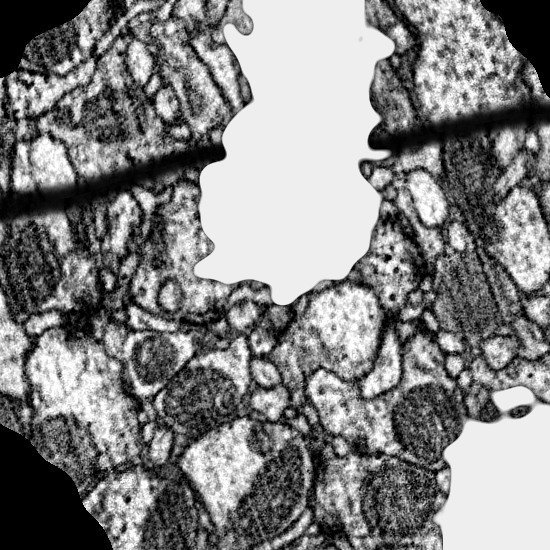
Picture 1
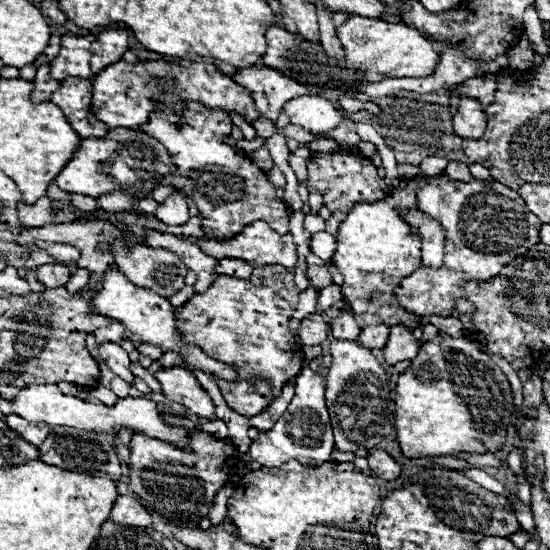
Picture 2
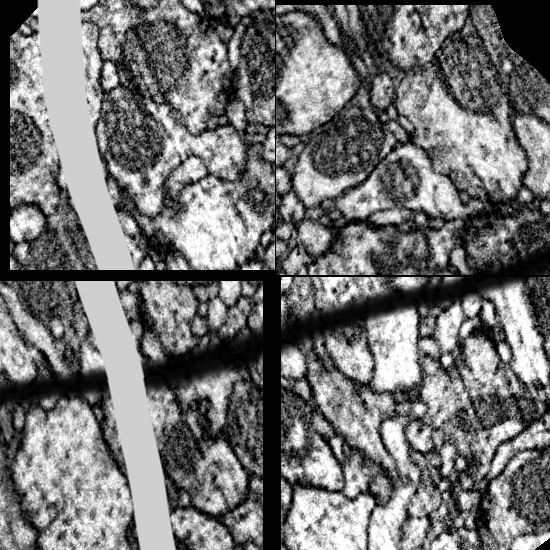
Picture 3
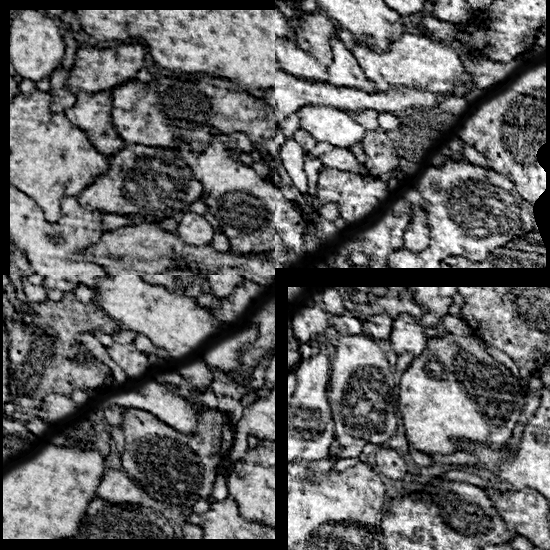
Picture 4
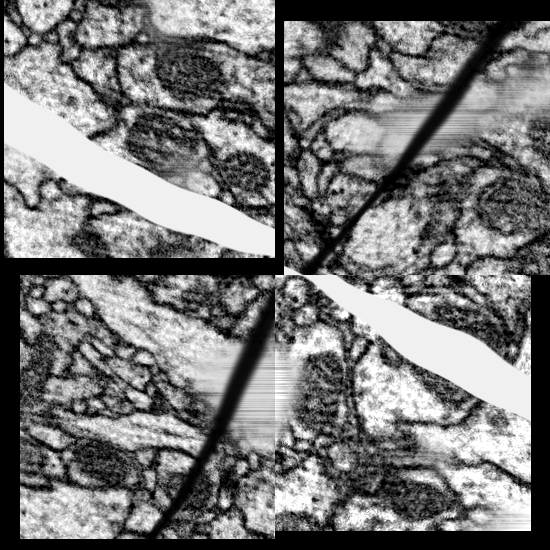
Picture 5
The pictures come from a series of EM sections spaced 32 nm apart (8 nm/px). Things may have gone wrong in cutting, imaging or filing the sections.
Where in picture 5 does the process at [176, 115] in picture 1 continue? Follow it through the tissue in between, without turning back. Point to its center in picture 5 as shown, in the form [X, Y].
[58, 290]

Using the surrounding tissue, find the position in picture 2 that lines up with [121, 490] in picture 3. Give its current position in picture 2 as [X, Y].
[163, 44]

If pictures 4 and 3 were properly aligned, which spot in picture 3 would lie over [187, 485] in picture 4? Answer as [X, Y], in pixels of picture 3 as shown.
[541, 232]

